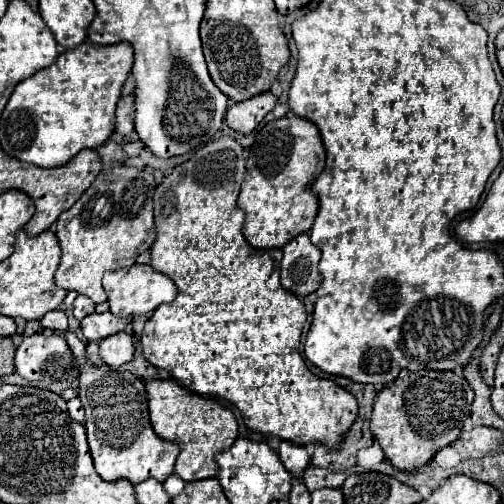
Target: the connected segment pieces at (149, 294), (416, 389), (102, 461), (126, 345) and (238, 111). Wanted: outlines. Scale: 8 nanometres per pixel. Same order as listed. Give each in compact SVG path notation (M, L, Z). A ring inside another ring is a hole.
M139 263L131 265L129 269L119 269L119 271L103 275L103 287L109 297L107 299L111 307L109 311L117 317L147 315L147 313L153 313L159 305L171 303L177 297L177 287L167 275L155 271L151 265L139 265Z
M401 371L399 377L385 385L373 403L373 417L371 417L371 433L383 447L385 457L391 461L393 467L401 471L411 471L423 467L437 449L451 445L463 427L473 403L473 389L461 371Z
M65 331L63 337L69 349L75 353L77 365L81 367L79 399L85 407L85 429L97 473L105 481L127 479L135 485L153 477L163 483L163 479L173 473L179 447L177 443L165 441L155 435L149 419L145 383L129 371L93 367L89 361L85 361L85 343L73 331Z
M115 333L103 341L99 341L99 355L103 359L103 363L107 363L109 367L121 367L127 361L133 359L135 347L131 341L129 333Z
M265 91L265 93L259 93L259 95L251 97L251 99L239 101L233 107L229 107L225 119L227 119L231 129L247 135L275 107L275 103L277 103L277 97L271 91Z

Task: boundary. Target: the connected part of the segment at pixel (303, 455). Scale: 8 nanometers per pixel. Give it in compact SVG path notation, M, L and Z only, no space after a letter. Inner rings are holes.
M281 441L279 455L281 455L283 465L293 473L293 477L301 477L303 467L307 467L309 461L311 461L305 447L297 445L297 443L291 443L291 441Z

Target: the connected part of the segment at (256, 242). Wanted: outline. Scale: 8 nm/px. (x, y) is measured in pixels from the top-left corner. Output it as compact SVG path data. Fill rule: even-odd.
M297 115L265 123L255 135L247 173L237 205L245 211L243 235L257 249L283 247L299 233L307 233L317 215L317 197L309 191L311 181L325 165L325 147L319 129Z

